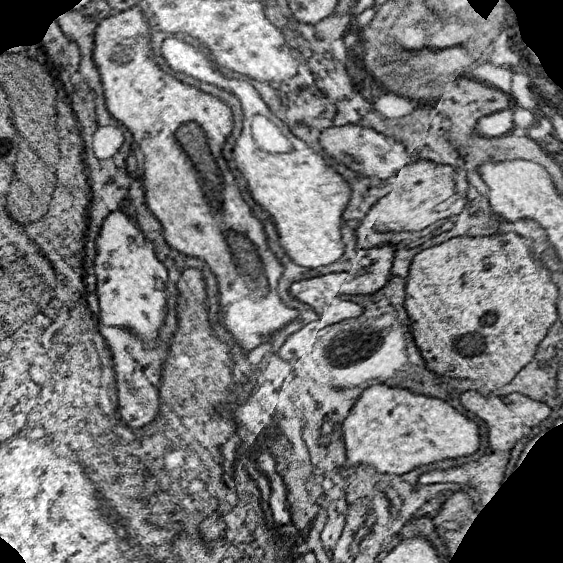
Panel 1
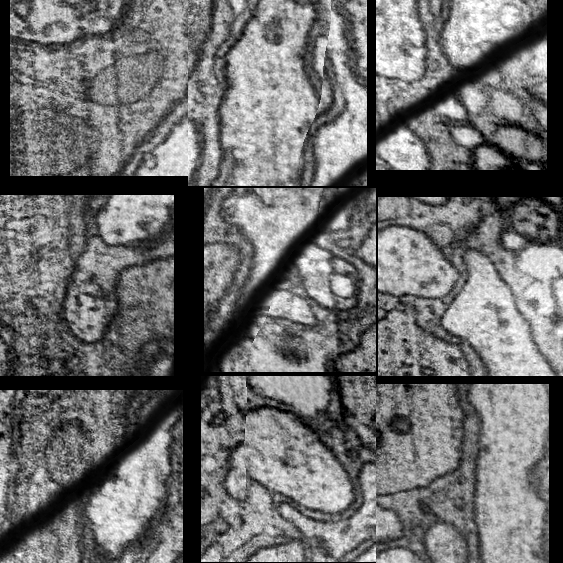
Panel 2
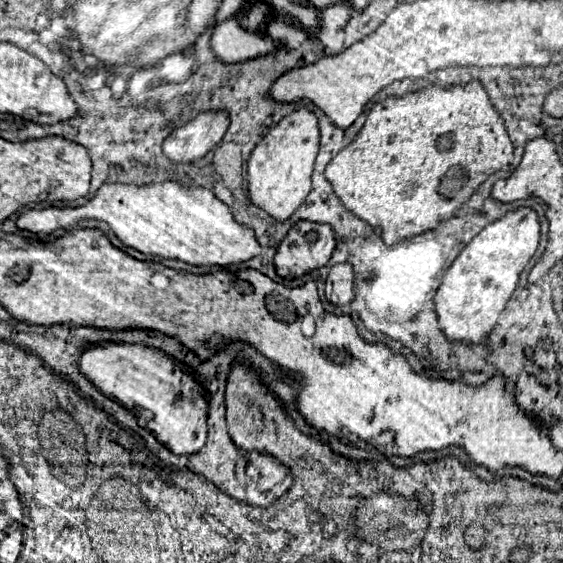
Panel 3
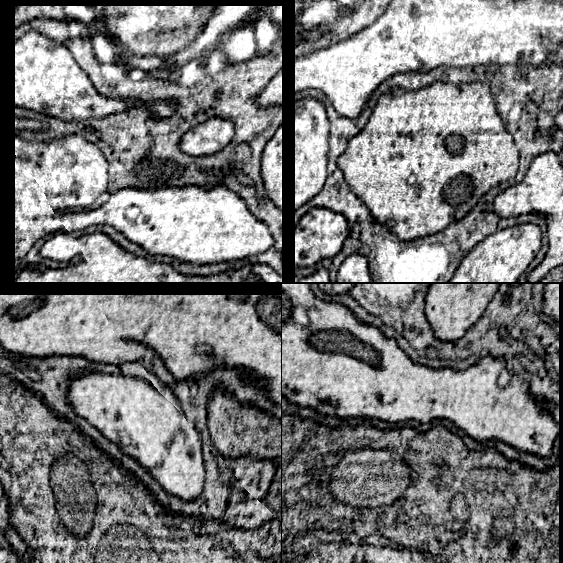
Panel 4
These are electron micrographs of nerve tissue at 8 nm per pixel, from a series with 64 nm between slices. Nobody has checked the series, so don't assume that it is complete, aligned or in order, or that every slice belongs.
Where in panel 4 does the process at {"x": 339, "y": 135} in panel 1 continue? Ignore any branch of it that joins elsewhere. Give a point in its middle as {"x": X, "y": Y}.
{"x": 212, "y": 137}

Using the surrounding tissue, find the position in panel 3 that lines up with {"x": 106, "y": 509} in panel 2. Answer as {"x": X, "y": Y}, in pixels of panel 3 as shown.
{"x": 489, "y": 451}

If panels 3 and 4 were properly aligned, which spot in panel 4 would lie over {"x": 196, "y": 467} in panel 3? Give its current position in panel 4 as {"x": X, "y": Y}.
{"x": 203, "y": 504}

